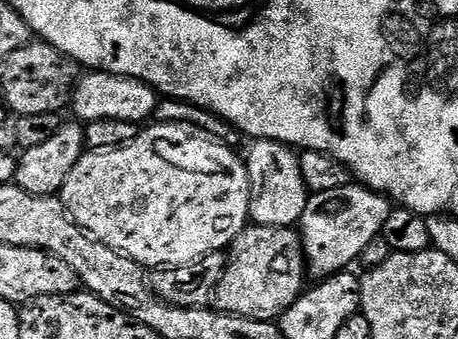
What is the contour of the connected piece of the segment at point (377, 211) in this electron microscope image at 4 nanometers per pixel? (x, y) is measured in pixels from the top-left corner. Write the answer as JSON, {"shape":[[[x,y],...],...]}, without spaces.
{"shape":[[[347,185],[340,189],[328,189],[328,193],[311,194],[300,224],[302,253],[309,274],[329,277],[345,272],[350,262],[360,259],[368,243],[381,236],[384,221],[388,221],[391,210],[391,200],[361,185]]]}

